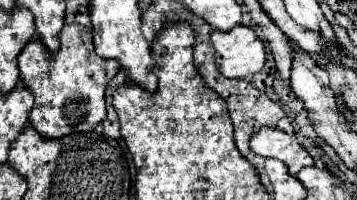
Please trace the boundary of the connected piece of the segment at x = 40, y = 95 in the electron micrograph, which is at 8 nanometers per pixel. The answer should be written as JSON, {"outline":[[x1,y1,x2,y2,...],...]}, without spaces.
{"outline":[[71,23,59,33,61,47,57,55,49,55,39,39,31,39,19,55,19,71,25,85,33,91,35,103,29,123,47,139,61,139,71,133,93,131,105,119,105,89,117,75,119,63,103,59,95,53,93,35,87,27]]}

